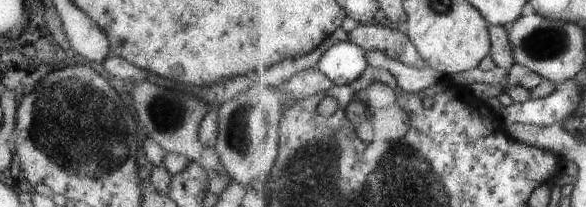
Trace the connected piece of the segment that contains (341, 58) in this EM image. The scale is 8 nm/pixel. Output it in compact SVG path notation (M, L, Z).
M353 42L334 45L317 66L336 84L345 86L362 77L370 66L366 51Z

